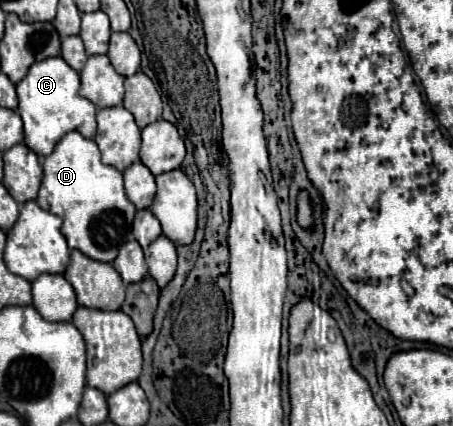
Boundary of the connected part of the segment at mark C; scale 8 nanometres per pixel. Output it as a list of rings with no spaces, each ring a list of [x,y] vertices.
[[[49,57],[31,65],[25,79],[17,83],[17,97],[17,113],[25,125],[25,145],[37,155],[47,157],[57,141],[69,131],[79,131],[87,139],[95,137],[95,105],[79,95],[79,73],[73,71],[61,57]]]

